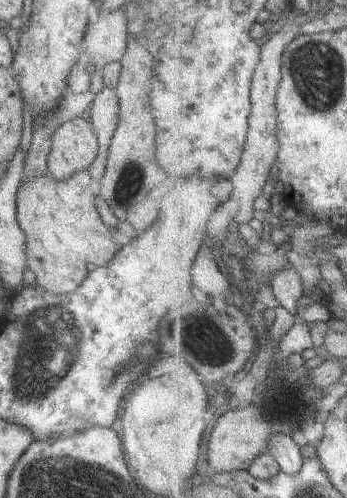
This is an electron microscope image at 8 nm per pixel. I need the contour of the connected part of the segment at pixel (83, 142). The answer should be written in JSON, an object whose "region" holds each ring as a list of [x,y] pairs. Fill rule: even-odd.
{"region":[[[86,116],[60,125],[52,137],[49,174],[55,181],[65,181],[87,169],[98,154],[98,141]]]}

